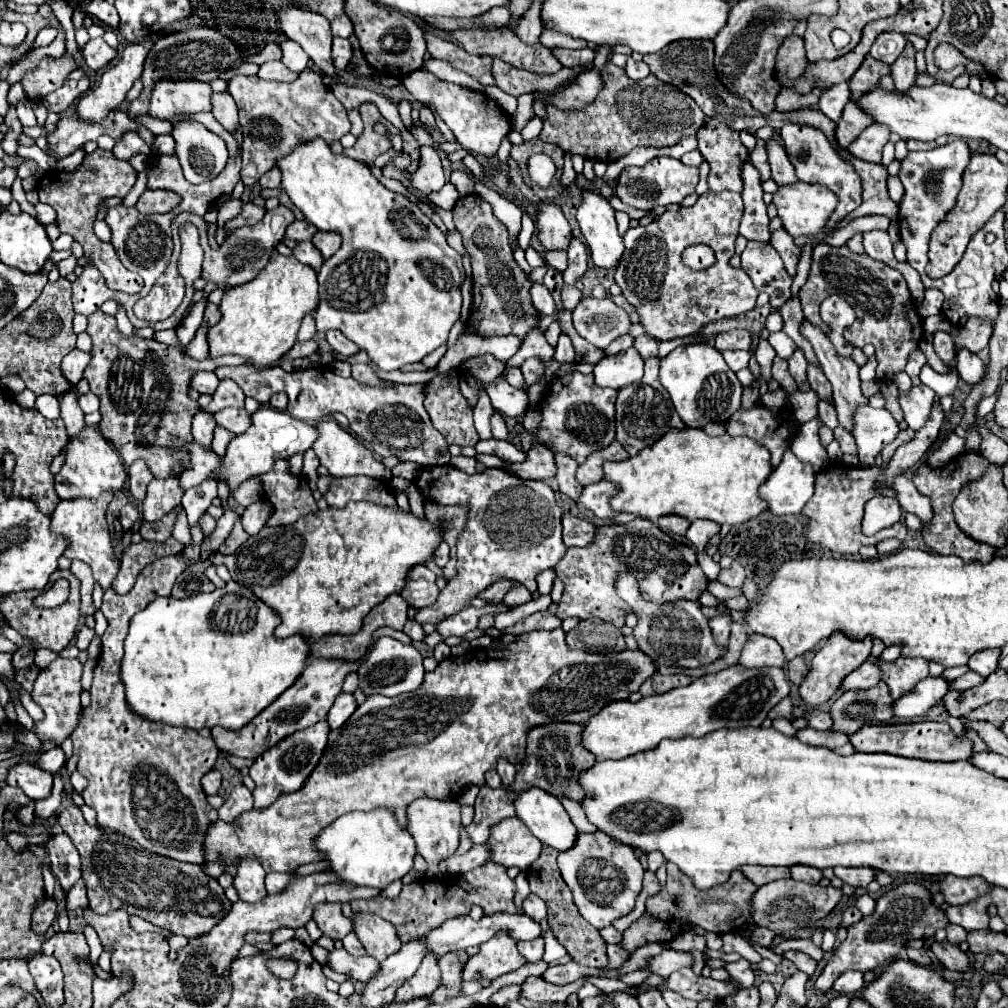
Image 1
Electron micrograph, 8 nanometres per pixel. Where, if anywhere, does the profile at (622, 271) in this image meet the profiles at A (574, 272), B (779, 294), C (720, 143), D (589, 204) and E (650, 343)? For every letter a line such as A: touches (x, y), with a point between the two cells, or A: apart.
A: apart
B: touches (750, 279)
C: touches (723, 191)
D: touches (622, 252)
E: touches (652, 336)

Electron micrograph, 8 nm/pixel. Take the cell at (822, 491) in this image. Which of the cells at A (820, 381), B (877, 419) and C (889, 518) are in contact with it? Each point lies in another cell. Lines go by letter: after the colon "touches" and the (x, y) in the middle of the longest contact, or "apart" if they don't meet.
A: apart
B: touches (866, 467)
C: touches (880, 530)

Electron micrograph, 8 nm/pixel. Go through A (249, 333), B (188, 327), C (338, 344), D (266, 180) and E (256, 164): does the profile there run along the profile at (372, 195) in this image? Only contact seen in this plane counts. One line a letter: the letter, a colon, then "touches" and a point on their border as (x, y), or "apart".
A: touches (317, 292)
B: apart
C: touches (345, 336)
D: touches (280, 175)
E: touches (300, 144)

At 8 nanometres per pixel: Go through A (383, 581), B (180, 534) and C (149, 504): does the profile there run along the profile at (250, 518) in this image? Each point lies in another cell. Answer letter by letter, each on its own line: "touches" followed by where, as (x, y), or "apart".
A: touches (258, 532)
B: apart
C: apart

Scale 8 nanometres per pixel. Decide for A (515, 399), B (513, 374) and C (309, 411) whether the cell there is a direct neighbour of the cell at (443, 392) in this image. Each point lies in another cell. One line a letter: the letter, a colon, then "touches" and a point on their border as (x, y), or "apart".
A: apart
B: apart
C: touches (430, 417)

